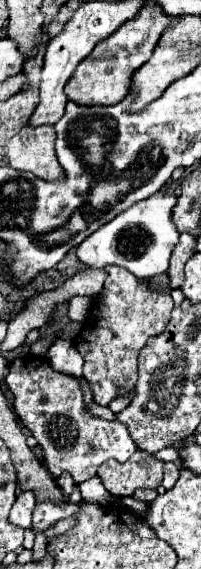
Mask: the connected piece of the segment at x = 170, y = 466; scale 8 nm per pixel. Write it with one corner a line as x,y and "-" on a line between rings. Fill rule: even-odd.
165,462
165,478
163,478
165,490
173,488
173,484
177,482
177,478
179,478
179,468
177,468
177,464
175,464
175,462

